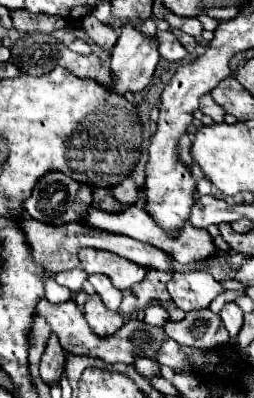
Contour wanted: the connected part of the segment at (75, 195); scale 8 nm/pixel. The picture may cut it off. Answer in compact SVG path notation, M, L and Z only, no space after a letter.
M48 172L42 176L30 198L24 200L24 210L46 224L66 224L76 222L84 216L86 208L92 204L92 186L76 182L64 172Z

